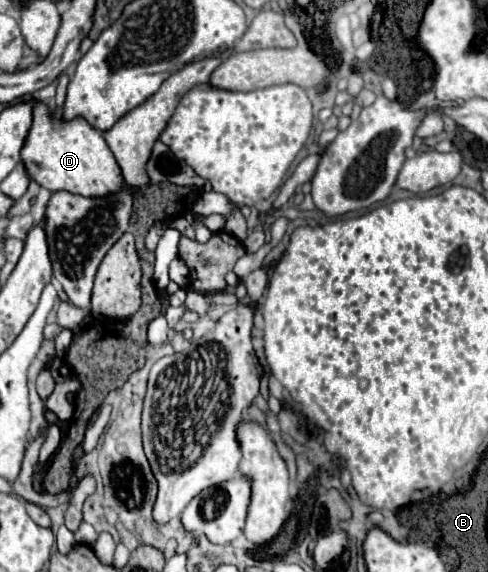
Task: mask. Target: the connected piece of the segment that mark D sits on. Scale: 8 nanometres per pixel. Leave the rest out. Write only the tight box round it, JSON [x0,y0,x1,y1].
[21,103,125,197]

